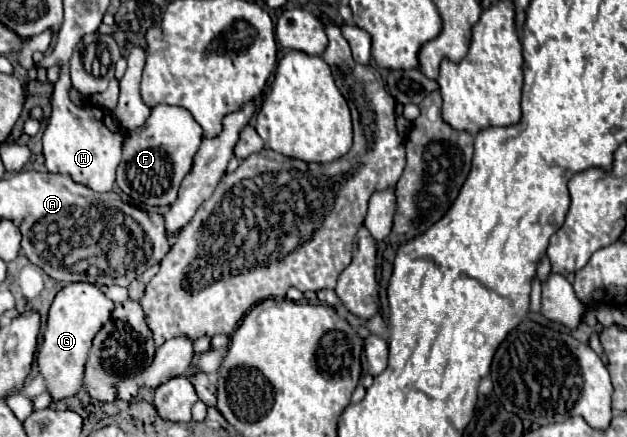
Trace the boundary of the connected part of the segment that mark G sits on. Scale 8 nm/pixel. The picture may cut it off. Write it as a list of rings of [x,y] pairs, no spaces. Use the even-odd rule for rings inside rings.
[[[75,282],[61,288],[51,304],[47,328],[43,334],[43,344],[37,354],[37,364],[41,370],[41,376],[47,382],[47,390],[53,398],[53,402],[59,402],[63,398],[71,398],[79,392],[83,374],[85,374],[85,362],[91,348],[91,340],[101,330],[105,320],[109,318],[113,310],[113,302],[95,286],[89,282]]]

